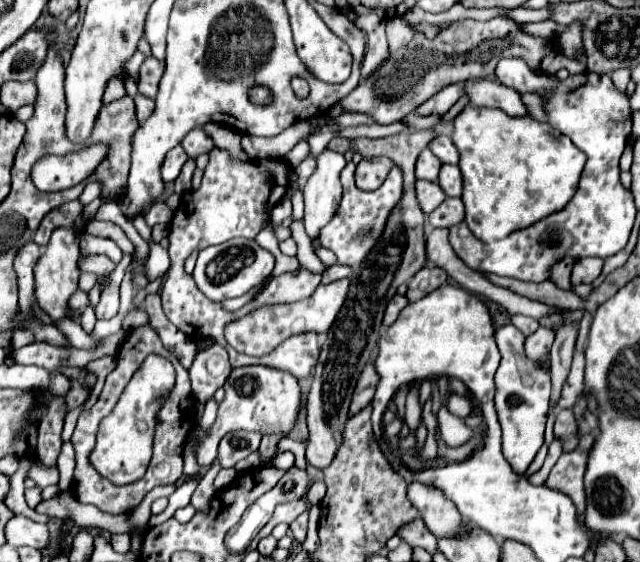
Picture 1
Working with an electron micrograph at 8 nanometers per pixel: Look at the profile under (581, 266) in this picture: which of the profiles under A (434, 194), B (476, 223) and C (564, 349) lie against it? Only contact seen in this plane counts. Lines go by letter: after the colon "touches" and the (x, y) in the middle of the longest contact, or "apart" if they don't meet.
A: apart
B: apart
C: apart

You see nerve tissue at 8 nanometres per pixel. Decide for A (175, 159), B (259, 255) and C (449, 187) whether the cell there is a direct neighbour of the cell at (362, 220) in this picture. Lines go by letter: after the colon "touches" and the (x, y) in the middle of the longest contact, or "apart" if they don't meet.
A: apart
B: apart
C: apart

